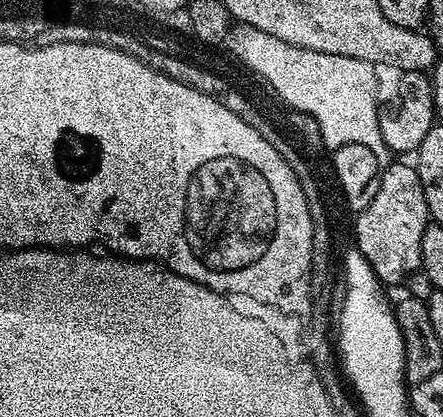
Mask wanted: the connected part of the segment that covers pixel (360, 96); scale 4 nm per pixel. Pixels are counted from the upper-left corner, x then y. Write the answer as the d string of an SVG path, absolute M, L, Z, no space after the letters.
M243 25L233 26L226 47L236 54L238 62L245 63L256 77L268 83L281 104L293 111L308 114L318 123L322 141L329 152L340 148L340 111L344 111L344 117L372 117L378 110L378 68L375 63L358 61L354 57L318 53L298 45L286 45L286 41L278 41L278 37L262 33L262 29Z

